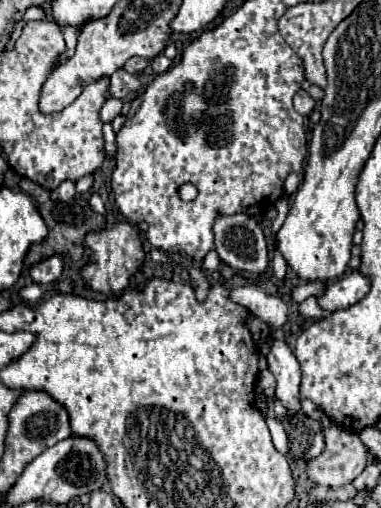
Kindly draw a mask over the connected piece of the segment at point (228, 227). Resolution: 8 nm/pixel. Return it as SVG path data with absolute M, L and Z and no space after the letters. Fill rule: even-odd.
M246 214L218 216L214 234L216 252L224 264L254 276L268 270L268 244L254 218Z

